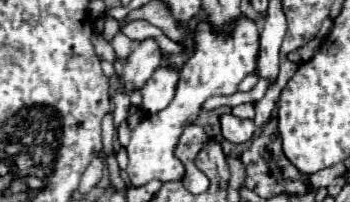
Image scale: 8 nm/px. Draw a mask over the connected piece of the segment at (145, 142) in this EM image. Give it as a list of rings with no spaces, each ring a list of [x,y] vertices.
[[[241,17],[237,27],[229,37],[215,35],[207,21],[201,21],[195,29],[195,51],[185,63],[179,75],[175,99],[159,113],[143,117],[143,121],[131,131],[131,141],[127,145],[129,165],[127,175],[131,185],[145,185],[153,179],[159,181],[181,181],[185,175],[185,165],[175,157],[175,147],[179,143],[181,131],[193,123],[199,115],[199,107],[213,95],[231,95],[243,77],[257,69],[259,51],[259,27],[255,21]]]

